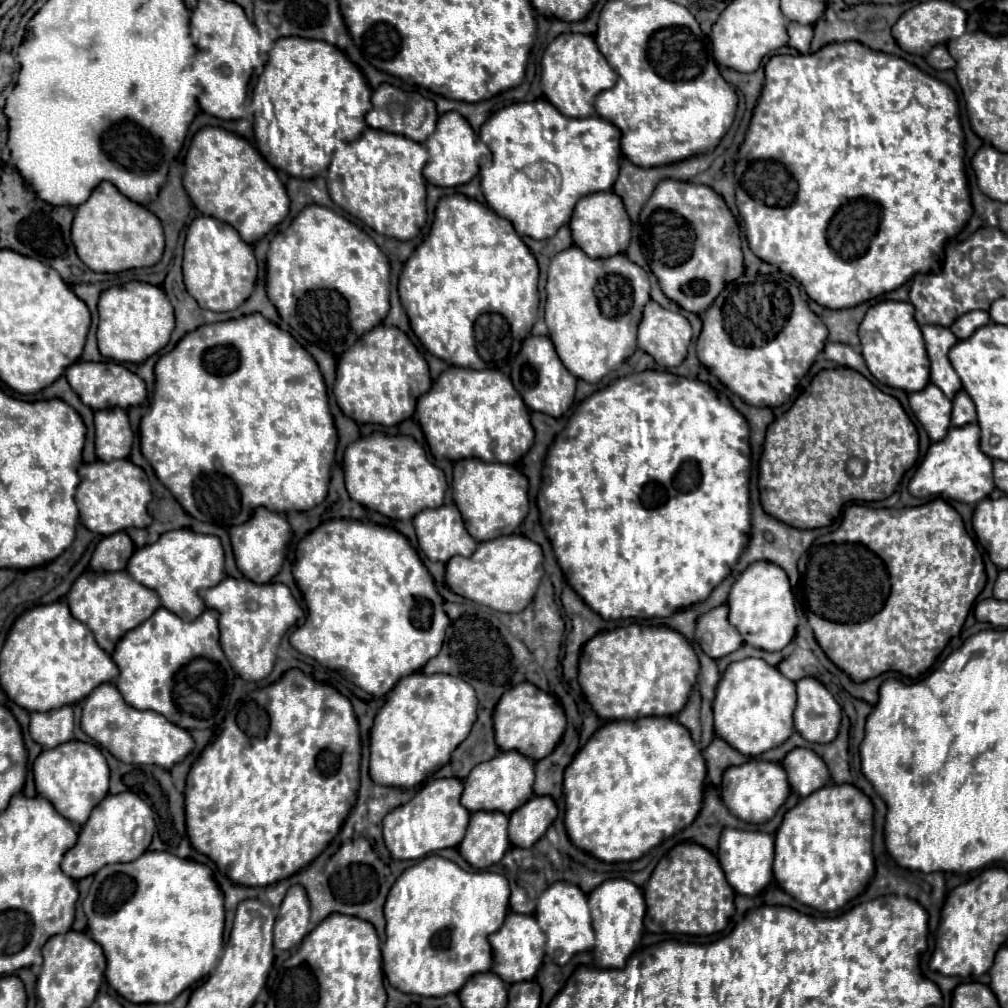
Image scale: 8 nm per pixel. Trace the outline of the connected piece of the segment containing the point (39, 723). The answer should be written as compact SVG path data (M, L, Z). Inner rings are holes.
M71 706L57 708L53 712L33 712L29 724L31 738L43 748L55 748L73 738L73 710Z

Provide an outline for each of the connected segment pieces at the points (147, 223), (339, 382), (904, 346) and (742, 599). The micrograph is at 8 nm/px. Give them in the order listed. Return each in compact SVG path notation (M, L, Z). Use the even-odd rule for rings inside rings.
M101 182L89 200L75 208L71 236L77 248L77 256L81 256L89 270L111 274L155 266L161 260L165 246L159 218L145 206L125 198L111 182Z
M379 324L361 336L361 340L357 340L357 344L341 356L333 394L347 418L359 424L397 426L413 416L417 398L429 388L429 368L415 344L399 328Z
M885 300L871 306L859 326L861 354L871 374L891 388L905 392L919 392L929 384L929 356L925 350L923 334L919 324L913 320L913 304Z
M753 562L751 566L747 566L747 570L733 584L727 604L729 622L739 630L745 644L751 644L767 652L779 652L793 640L795 628L799 624L795 598L785 570L777 564Z

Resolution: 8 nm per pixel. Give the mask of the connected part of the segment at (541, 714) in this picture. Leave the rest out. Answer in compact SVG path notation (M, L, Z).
M523 682L505 692L505 696L501 696L499 704L495 706L493 724L495 724L495 742L503 752L515 750L537 762L545 758L549 752L553 752L553 748L561 740L565 732L565 714L555 696L539 690L529 682Z

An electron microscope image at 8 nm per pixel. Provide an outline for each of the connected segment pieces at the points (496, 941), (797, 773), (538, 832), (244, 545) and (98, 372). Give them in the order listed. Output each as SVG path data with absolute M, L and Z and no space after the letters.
M509 912L505 918L505 924L489 936L489 942L493 946L493 968L491 972L497 972L501 980L507 984L515 984L521 980L533 980L535 972L539 970L545 956L545 934L541 932L537 920L533 916Z
M793 748L781 764L789 776L791 788L801 798L809 796L809 792L815 792L829 782L829 770L813 750Z
M533 796L509 816L509 840L517 848L531 848L551 826L557 806L549 796Z
M257 508L245 524L233 526L229 530L229 536L231 536L231 544L233 544L235 562L237 562L237 568L241 570L241 574L245 578L253 580L255 584L267 584L281 570L281 564L285 558L285 548L291 538L291 526L283 514L271 512L267 508Z
M75 362L67 368L65 378L69 386L77 392L81 402L89 406L91 410L101 410L101 408L131 408L131 406L143 406L147 402L147 390L145 382L127 370L121 364L115 362Z

